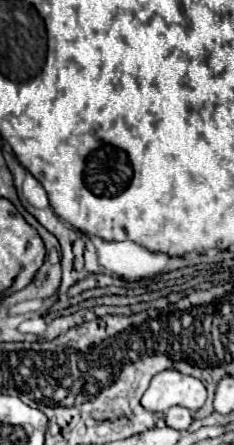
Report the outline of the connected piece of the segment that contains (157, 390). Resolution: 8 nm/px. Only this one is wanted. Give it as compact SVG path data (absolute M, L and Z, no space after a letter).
M178 371L158 373L142 397L142 407L150 413L166 413L174 405L182 405L196 413L204 407L206 387L202 381Z

